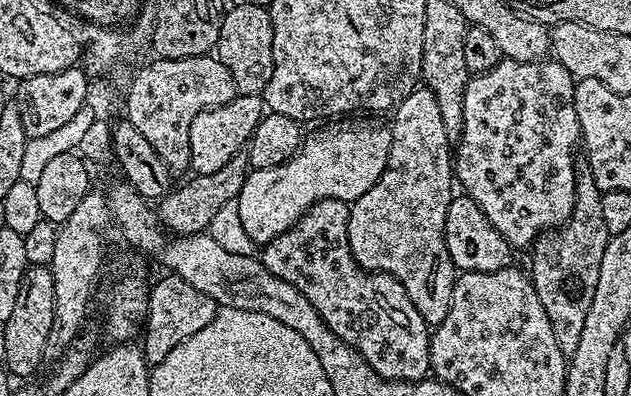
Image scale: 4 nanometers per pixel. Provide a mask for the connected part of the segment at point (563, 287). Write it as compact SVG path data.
M590 174L576 175L575 205L569 218L559 227L538 236L529 252L531 285L537 290L537 298L541 298L541 306L545 306L545 314L549 314L549 322L553 326L553 338L557 338L557 346L561 346L565 354L577 350L581 330L585 327L585 318L589 315L589 306L593 306L593 290L597 290L597 274L601 274L601 257L605 254L605 246L612 238L605 226L605 217L601 211L602 197L603 193L593 182Z

